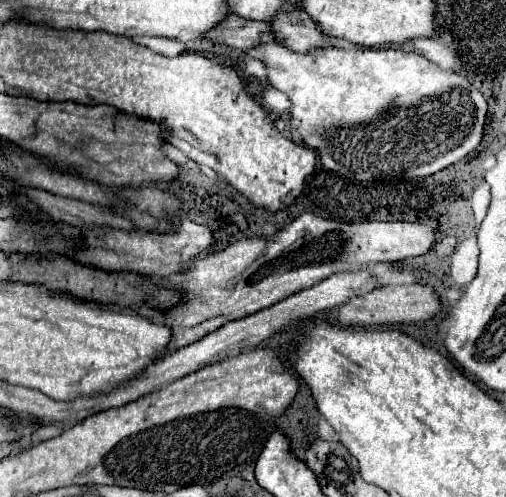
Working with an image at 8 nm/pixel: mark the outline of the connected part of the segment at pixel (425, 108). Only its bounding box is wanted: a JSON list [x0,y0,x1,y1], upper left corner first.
[258,43,486,181]

